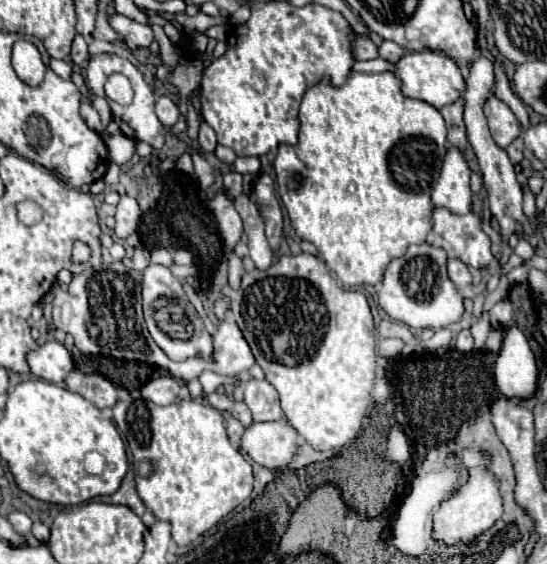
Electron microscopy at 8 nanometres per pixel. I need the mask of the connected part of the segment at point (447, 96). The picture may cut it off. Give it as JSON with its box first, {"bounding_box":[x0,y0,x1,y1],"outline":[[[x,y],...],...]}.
{"bounding_box":[396,50,465,108],"outline":[[[422,50],[422,52],[408,52],[396,62],[396,78],[402,82],[402,94],[408,98],[424,100],[434,108],[442,108],[444,104],[454,102],[465,90],[465,80],[460,68],[454,60],[440,52]]]}

